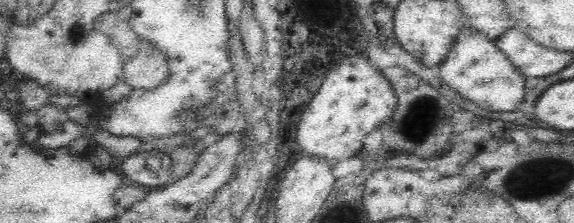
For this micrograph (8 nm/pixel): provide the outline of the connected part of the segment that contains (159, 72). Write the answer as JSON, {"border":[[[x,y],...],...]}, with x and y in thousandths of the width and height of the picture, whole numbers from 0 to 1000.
{"border":[[[244,175],[244,215],[237,242],[221,274],[218,318],[218,372],[232,399],[270,399],[287,372],[294,336],[291,269],[280,247],[267,197],[254,175]]]}

